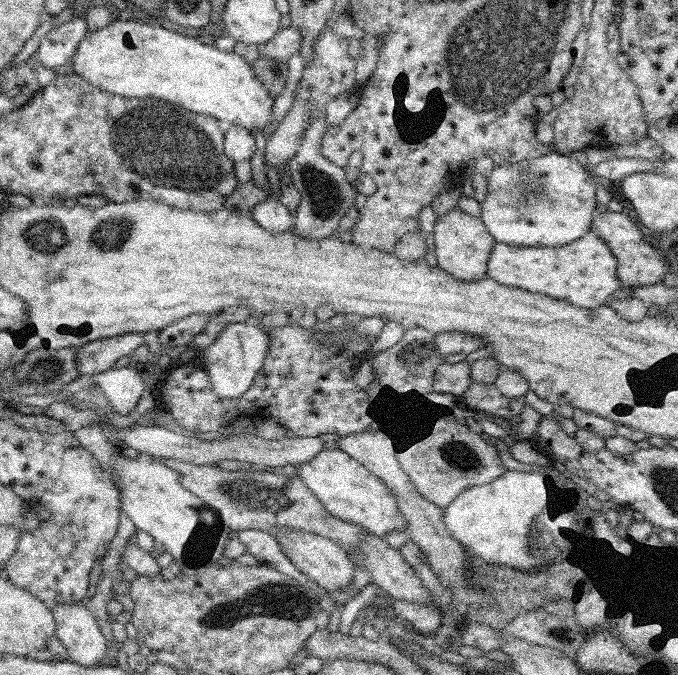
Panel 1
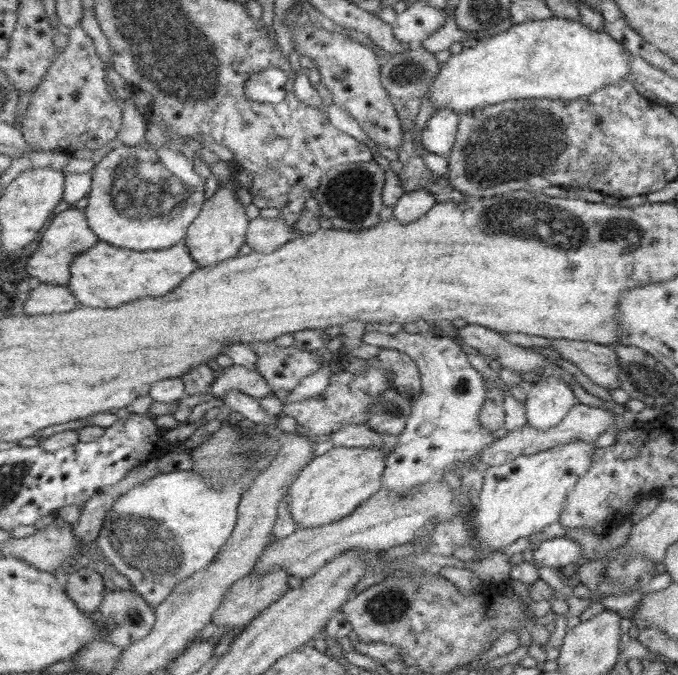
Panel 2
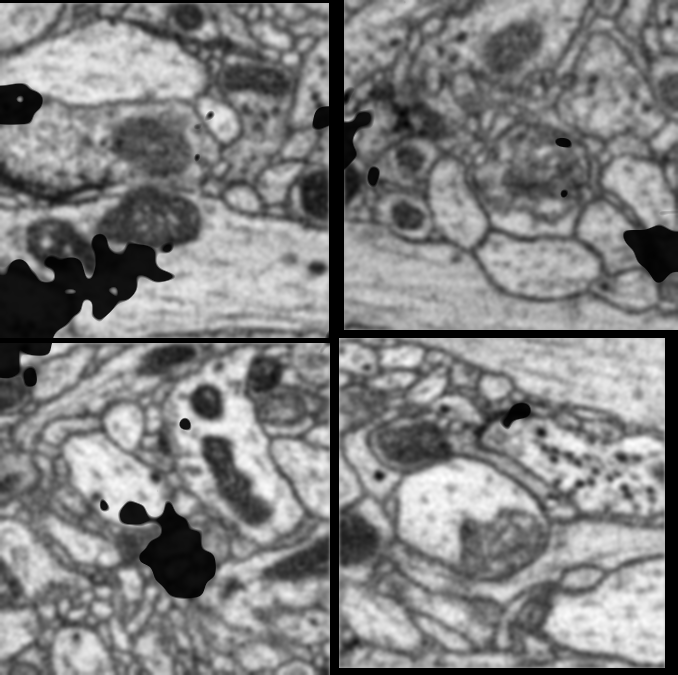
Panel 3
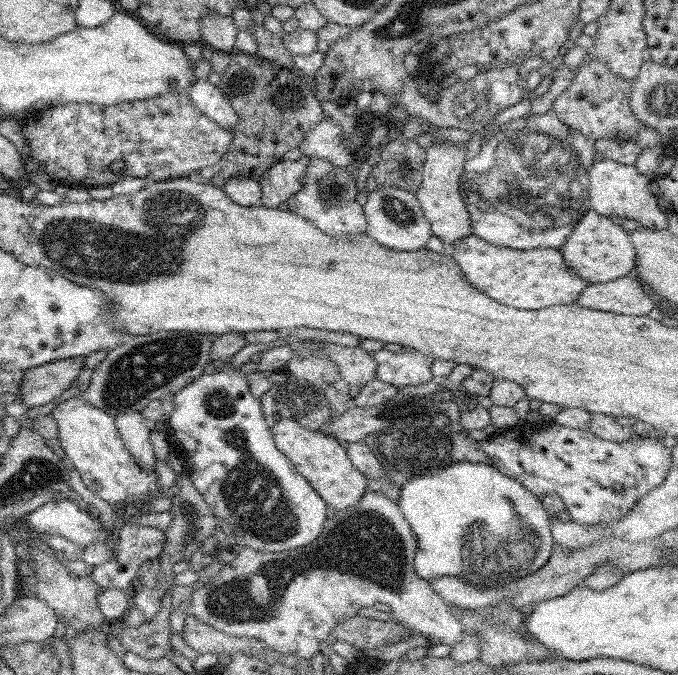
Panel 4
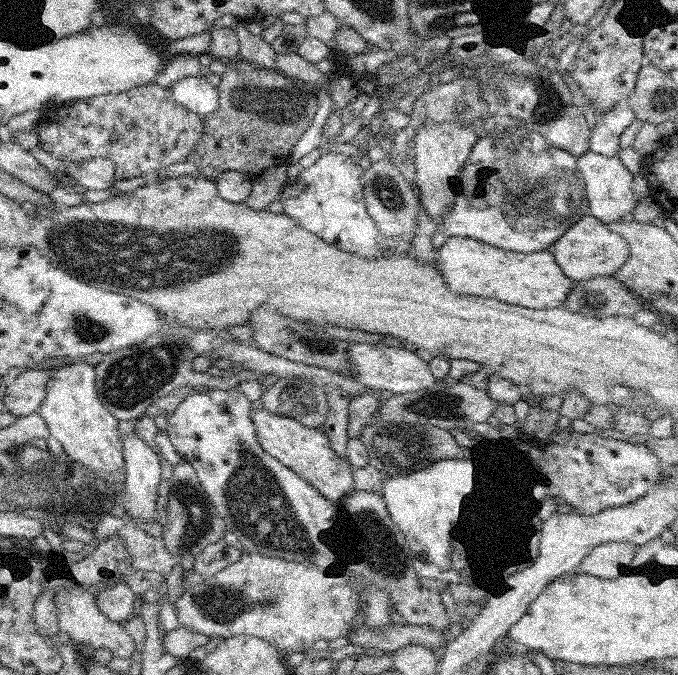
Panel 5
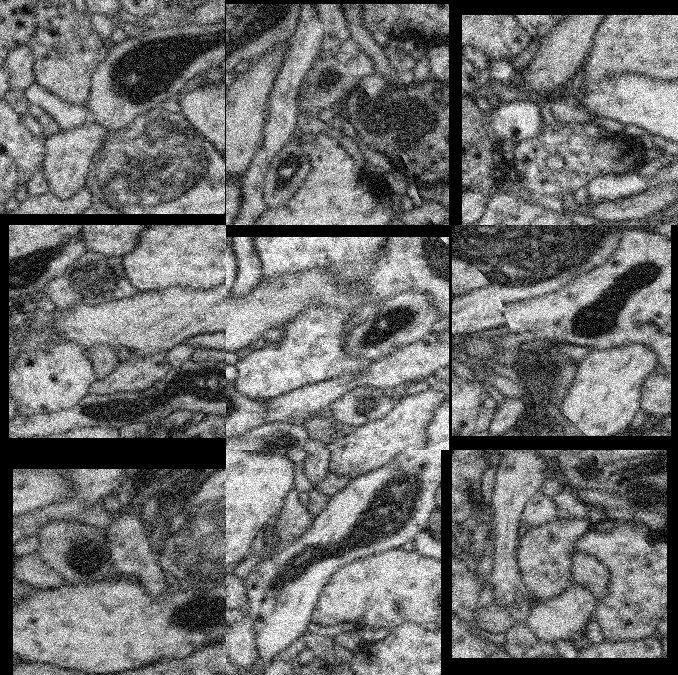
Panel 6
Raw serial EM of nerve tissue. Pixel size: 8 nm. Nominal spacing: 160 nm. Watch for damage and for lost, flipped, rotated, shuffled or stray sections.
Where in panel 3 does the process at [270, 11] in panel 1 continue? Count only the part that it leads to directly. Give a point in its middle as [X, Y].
[265, 31]

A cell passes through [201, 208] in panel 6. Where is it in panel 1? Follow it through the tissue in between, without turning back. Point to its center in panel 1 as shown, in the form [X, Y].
[546, 201]

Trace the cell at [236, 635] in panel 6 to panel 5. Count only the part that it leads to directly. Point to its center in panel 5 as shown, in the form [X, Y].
[418, 664]

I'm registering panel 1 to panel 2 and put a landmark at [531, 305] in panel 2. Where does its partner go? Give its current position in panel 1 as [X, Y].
[146, 305]

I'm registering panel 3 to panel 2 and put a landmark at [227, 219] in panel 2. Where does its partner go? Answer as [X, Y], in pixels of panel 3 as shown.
[454, 211]

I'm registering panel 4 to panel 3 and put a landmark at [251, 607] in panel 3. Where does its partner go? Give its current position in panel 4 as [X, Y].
[261, 602]

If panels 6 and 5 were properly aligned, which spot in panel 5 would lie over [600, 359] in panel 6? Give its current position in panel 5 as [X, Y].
[75, 364]

